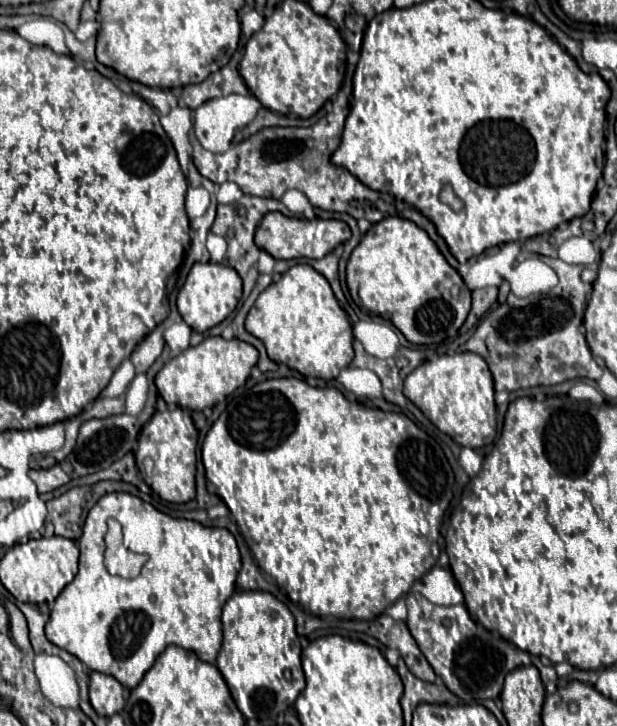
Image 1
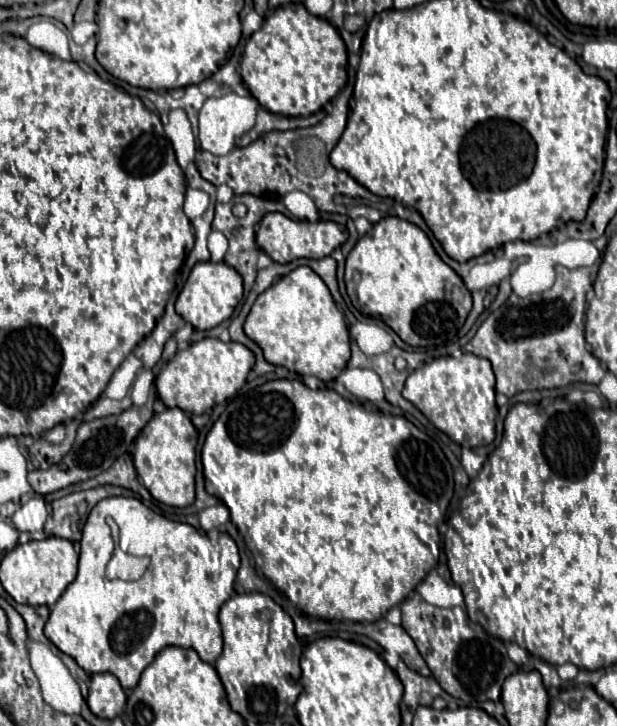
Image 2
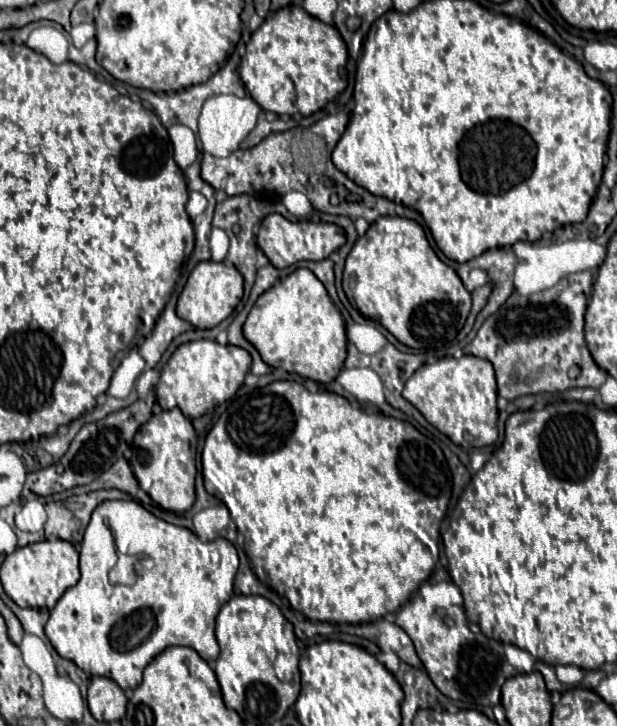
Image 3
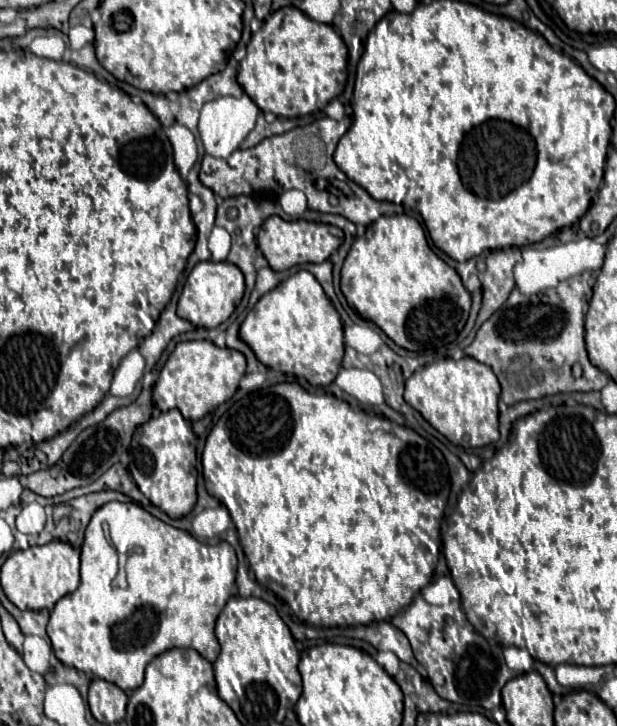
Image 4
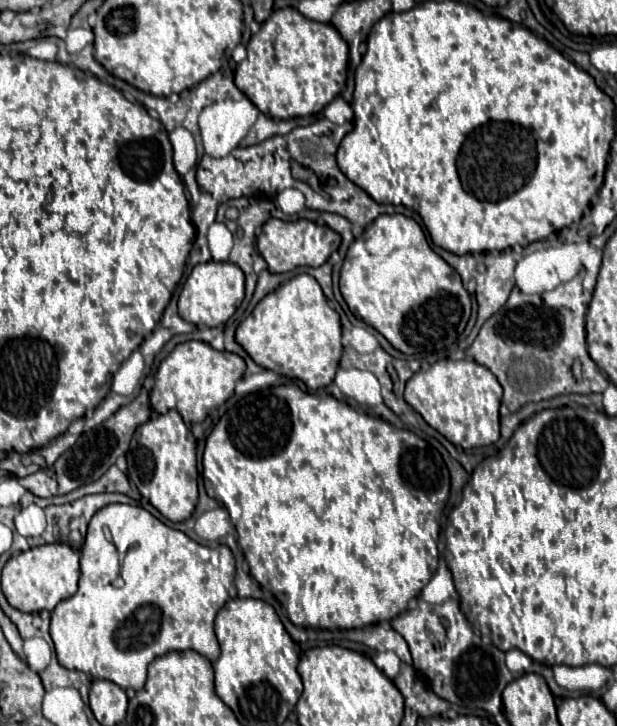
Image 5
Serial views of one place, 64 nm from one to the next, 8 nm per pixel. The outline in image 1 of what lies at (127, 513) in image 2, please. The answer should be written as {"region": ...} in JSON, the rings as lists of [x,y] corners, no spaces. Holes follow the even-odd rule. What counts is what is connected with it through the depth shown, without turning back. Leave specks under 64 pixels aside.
{"region":[[[112,492],[102,496],[90,508],[78,546],[80,570],[56,598],[46,624],[46,638],[52,644],[74,654],[88,670],[114,676],[124,688],[134,688],[144,678],[144,672],[152,668],[156,656],[160,656],[160,652],[170,644],[196,652],[204,662],[216,662],[222,646],[220,612],[224,602],[234,594],[234,582],[242,568],[236,538],[226,528],[212,528],[194,520],[172,518],[130,492]],[[110,518],[122,526],[124,548],[150,556],[138,578],[114,578],[104,568],[104,534],[108,532]]]}

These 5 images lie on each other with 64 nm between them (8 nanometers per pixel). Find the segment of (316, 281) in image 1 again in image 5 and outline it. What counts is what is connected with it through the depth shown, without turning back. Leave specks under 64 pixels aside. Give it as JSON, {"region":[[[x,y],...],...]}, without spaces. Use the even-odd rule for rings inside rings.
{"region":[[[298,274],[264,296],[236,330],[236,342],[244,346],[256,364],[282,376],[298,378],[312,390],[334,380],[342,356],[340,338],[340,316],[328,306],[320,284],[310,274]]]}

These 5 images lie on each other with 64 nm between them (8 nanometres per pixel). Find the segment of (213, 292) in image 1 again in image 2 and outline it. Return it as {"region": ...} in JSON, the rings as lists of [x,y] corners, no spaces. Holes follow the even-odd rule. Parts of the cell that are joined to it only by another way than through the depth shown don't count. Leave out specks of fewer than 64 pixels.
{"region":[[[198,262],[192,268],[182,292],[178,294],[176,312],[196,330],[210,330],[220,322],[224,322],[226,318],[230,318],[240,300],[242,300],[242,278],[232,266],[224,262],[218,262],[218,264]]]}

